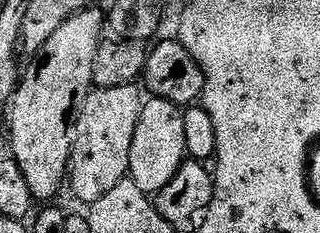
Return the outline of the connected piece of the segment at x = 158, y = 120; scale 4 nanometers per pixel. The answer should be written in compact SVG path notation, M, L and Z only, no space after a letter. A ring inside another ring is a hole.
M148 99L137 122L137 134L133 134L133 150L129 150L129 178L142 192L158 194L173 182L173 174L186 159L183 108L168 100Z

